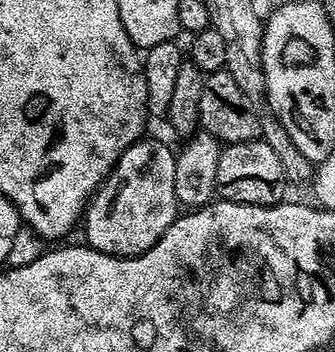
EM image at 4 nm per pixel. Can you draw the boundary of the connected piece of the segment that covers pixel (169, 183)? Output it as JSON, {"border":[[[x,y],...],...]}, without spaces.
{"border":[[[141,138],[132,143],[120,155],[104,183],[93,192],[82,217],[82,228],[84,224],[84,232],[88,235],[87,247],[121,258],[143,256],[159,242],[162,234],[166,234],[168,227],[176,221],[178,215],[178,201],[174,194],[176,152],[173,149],[168,149],[160,140],[148,139]]]}

